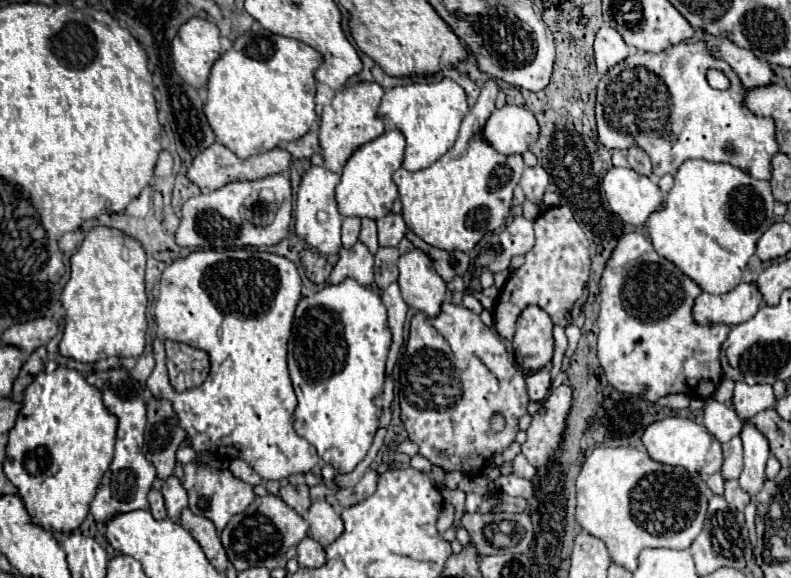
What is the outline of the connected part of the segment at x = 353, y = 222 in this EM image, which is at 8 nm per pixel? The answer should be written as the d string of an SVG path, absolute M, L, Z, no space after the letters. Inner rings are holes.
M346 217L342 223L342 247L352 249L352 245L358 241L358 233L360 233L360 219Z

